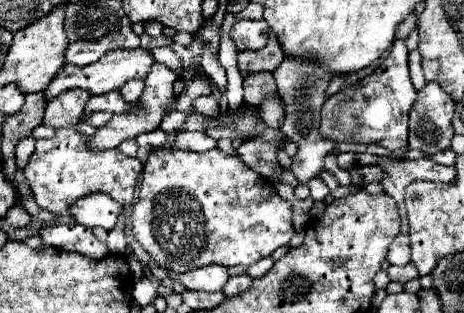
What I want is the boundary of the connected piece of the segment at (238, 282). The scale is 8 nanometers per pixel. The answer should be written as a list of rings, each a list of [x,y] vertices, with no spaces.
[[[249,275],[229,277],[229,281],[227,281],[227,285],[225,285],[225,293],[227,293],[227,297],[229,297],[229,295],[237,295],[237,293],[241,293],[241,291],[247,291],[247,289],[251,287],[251,283],[253,283],[253,279],[251,279]]]

